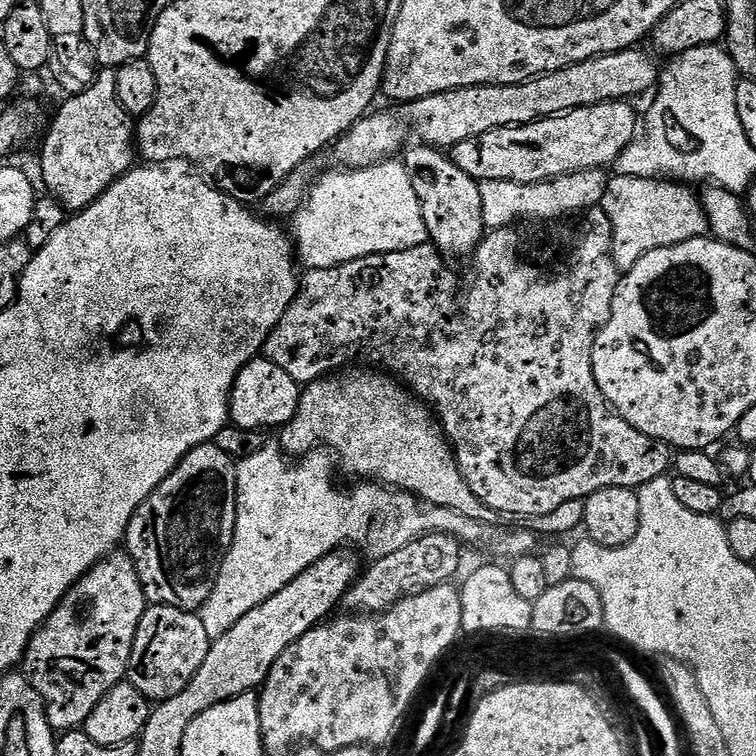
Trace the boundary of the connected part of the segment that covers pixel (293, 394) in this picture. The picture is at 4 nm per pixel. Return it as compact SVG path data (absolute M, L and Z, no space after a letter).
M263 358L252 360L238 374L232 387L232 399L228 401L228 415L237 428L246 430L279 430L294 418L300 405L301 385L286 374L286 370L274 366L274 362Z

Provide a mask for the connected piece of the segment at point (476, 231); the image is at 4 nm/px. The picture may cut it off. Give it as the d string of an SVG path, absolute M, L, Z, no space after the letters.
M411 145L403 153L402 162L422 206L423 221L431 243L447 255L471 255L486 235L479 181L459 170L447 153L433 145Z

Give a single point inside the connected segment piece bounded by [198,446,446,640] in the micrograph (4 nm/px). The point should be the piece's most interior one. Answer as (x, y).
(290, 513)

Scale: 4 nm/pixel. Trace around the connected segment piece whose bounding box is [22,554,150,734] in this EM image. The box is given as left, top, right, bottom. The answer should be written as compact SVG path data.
M109 554L64 595L46 623L33 634L24 651L22 668L28 683L44 700L49 726L56 734L83 729L94 706L127 677L134 638L149 604L132 557Z

